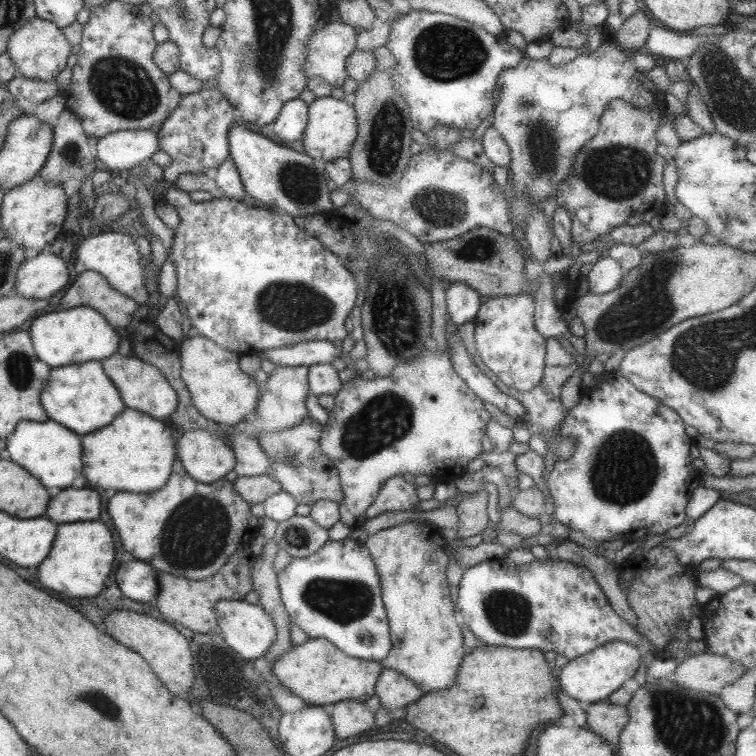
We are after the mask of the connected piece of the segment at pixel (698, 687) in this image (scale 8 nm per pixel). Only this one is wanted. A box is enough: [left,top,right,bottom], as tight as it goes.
[670,650,744,695]

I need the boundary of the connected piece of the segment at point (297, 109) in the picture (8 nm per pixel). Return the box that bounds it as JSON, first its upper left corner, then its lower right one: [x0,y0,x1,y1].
[273,97,308,142]

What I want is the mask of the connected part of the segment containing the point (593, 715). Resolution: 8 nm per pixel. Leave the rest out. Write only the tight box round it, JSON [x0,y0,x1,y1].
[585,701,627,745]

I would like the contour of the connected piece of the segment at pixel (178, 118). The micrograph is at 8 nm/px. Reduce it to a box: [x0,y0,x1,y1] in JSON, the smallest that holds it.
[155,89,234,183]

